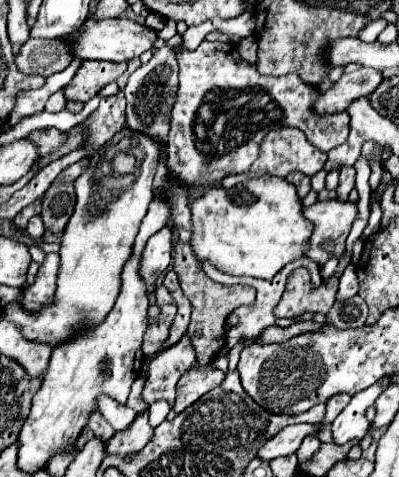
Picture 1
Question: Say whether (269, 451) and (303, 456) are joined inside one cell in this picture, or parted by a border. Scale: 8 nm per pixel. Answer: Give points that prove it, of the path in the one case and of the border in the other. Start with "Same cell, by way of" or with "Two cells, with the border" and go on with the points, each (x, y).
Two cells, with the border (296, 454), (301, 444), (303, 444), (303, 441), (308, 436), (317, 436)

